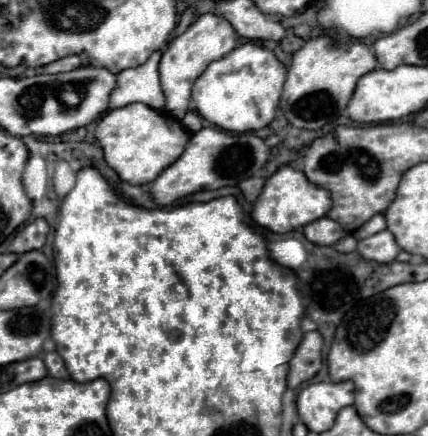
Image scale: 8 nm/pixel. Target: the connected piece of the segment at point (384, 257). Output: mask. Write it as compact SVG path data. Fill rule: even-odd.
M380 231L372 237L366 237L358 243L358 253L364 259L376 261L376 263L390 263L396 259L400 247L394 241L394 235L390 231Z

